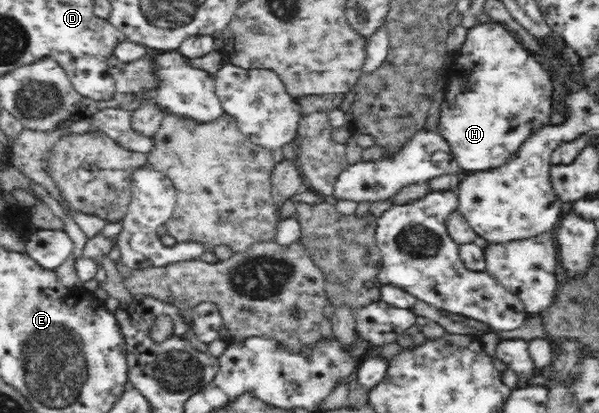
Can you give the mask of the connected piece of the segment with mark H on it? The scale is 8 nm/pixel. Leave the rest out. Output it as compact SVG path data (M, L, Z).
M487 21L471 26L463 44L452 55L457 61L451 63L447 70L447 94L441 104L441 118L436 134L445 138L464 173L500 168L519 152L530 137L551 125L555 96L553 78L542 60L517 41L500 23Z

